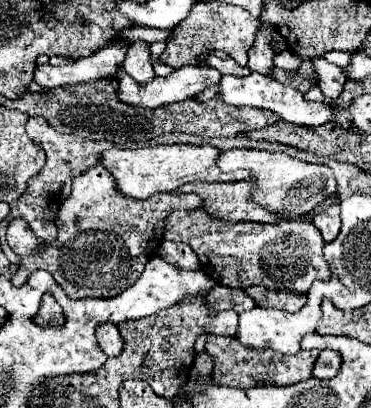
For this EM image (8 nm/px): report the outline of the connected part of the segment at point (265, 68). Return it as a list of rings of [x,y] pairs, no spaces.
[[[260,24],[258,28],[258,36],[256,36],[256,42],[252,46],[252,50],[248,52],[248,68],[252,72],[258,72],[258,74],[264,74],[264,76],[270,76],[272,68],[274,68],[274,52],[270,52],[270,46],[266,44],[266,32],[262,32],[262,28],[270,28],[268,24]]]

